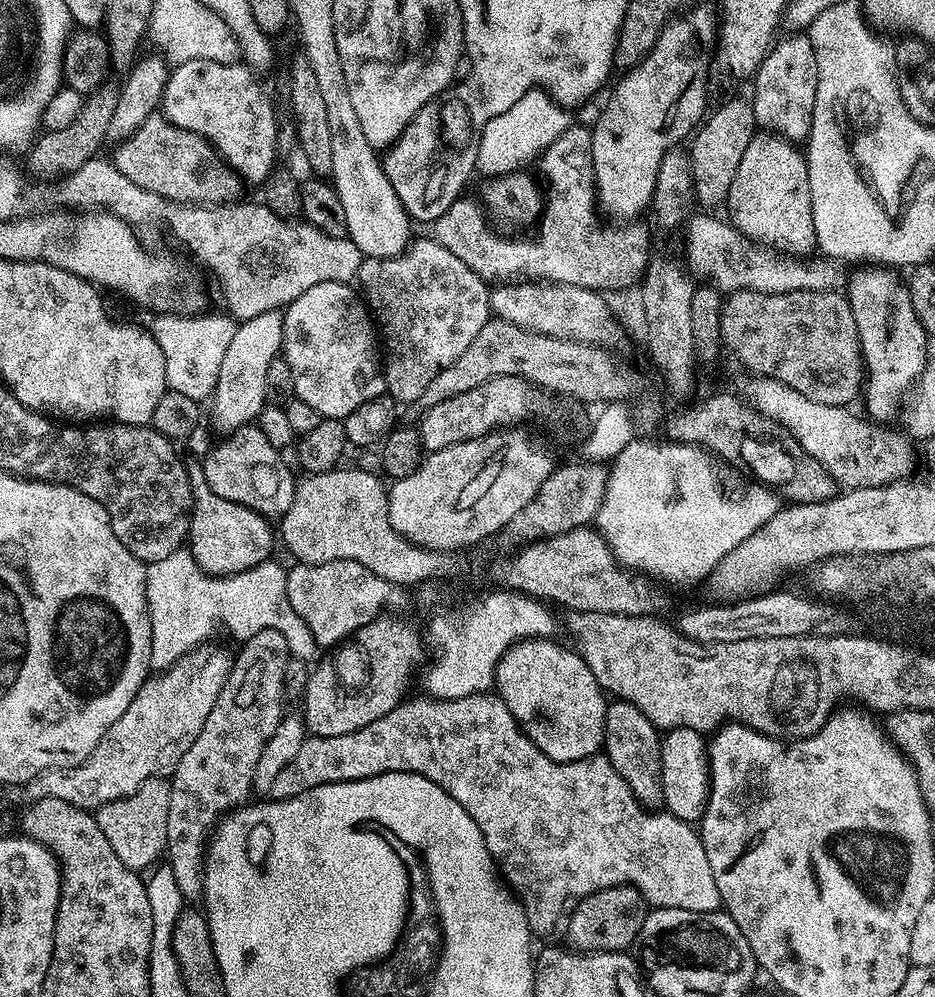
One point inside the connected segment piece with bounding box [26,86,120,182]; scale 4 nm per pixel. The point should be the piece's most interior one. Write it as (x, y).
(56, 154)

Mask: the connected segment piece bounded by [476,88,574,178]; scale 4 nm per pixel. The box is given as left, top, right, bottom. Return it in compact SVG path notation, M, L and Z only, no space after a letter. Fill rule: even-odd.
M532 88L518 102L514 102L511 112L490 118L480 135L476 172L484 178L508 176L521 169L522 164L535 161L568 128L573 127L573 113L559 105L543 88Z

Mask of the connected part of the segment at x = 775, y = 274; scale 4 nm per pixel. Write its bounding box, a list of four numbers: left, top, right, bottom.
[683,214,850,294]

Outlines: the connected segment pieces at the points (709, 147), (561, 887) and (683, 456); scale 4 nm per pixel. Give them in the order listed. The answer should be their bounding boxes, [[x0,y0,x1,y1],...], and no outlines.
[[690,99,758,210],[267,694,721,937],[594,440,782,584]]

